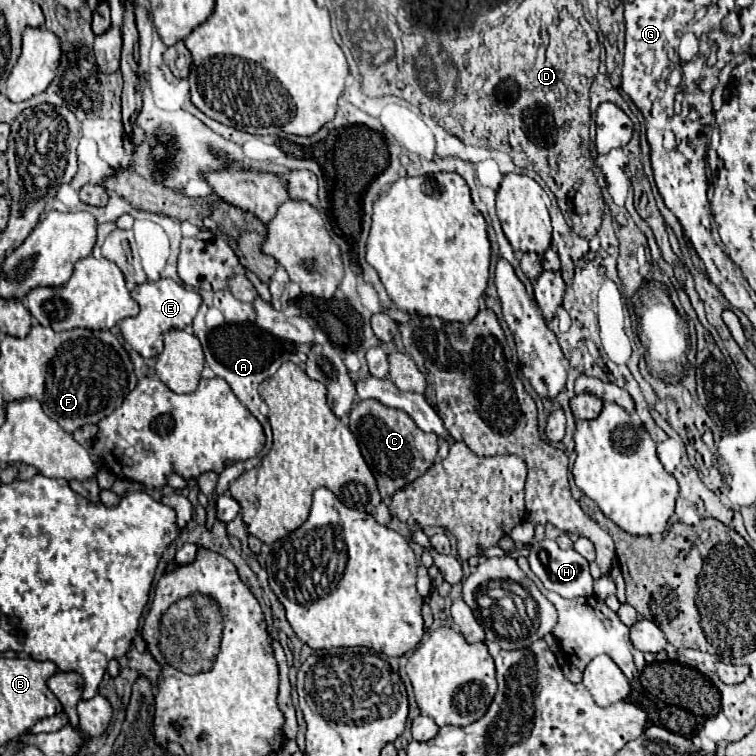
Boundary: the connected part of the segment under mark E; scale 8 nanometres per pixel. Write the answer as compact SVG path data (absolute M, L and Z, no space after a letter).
M161 277L159 281L153 281L153 283L137 285L131 291L131 297L139 303L141 311L137 317L123 319L119 327L121 327L125 341L143 357L157 357L163 351L163 333L171 329L185 329L187 325L191 325L201 305L199 291L179 285L167 277Z

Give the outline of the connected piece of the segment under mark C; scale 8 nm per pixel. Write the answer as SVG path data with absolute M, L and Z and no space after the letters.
M375 399L359 401L351 409L349 429L361 447L363 459L367 461L367 465L371 467L377 479L379 493L385 503L391 503L391 497L397 489L403 489L405 485L421 477L435 463L437 441L439 441L437 435L421 431L407 413L399 409L389 409Z

